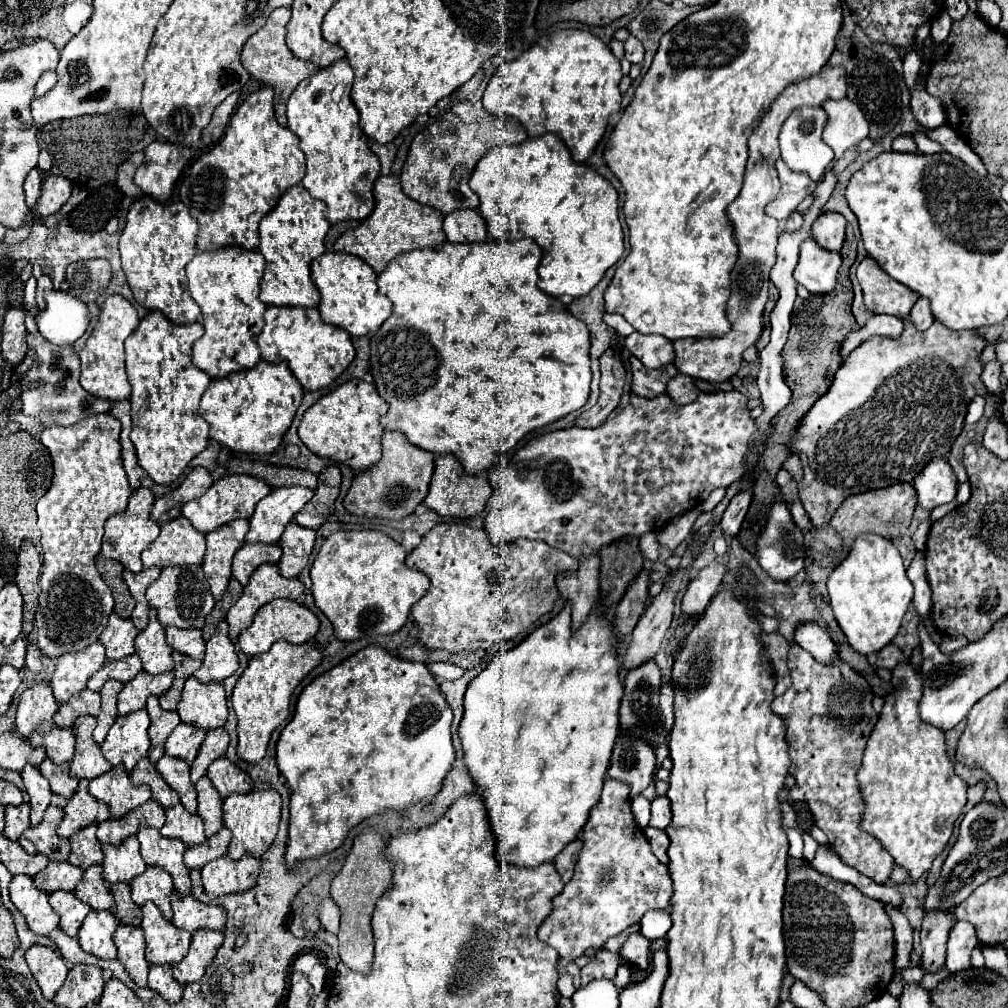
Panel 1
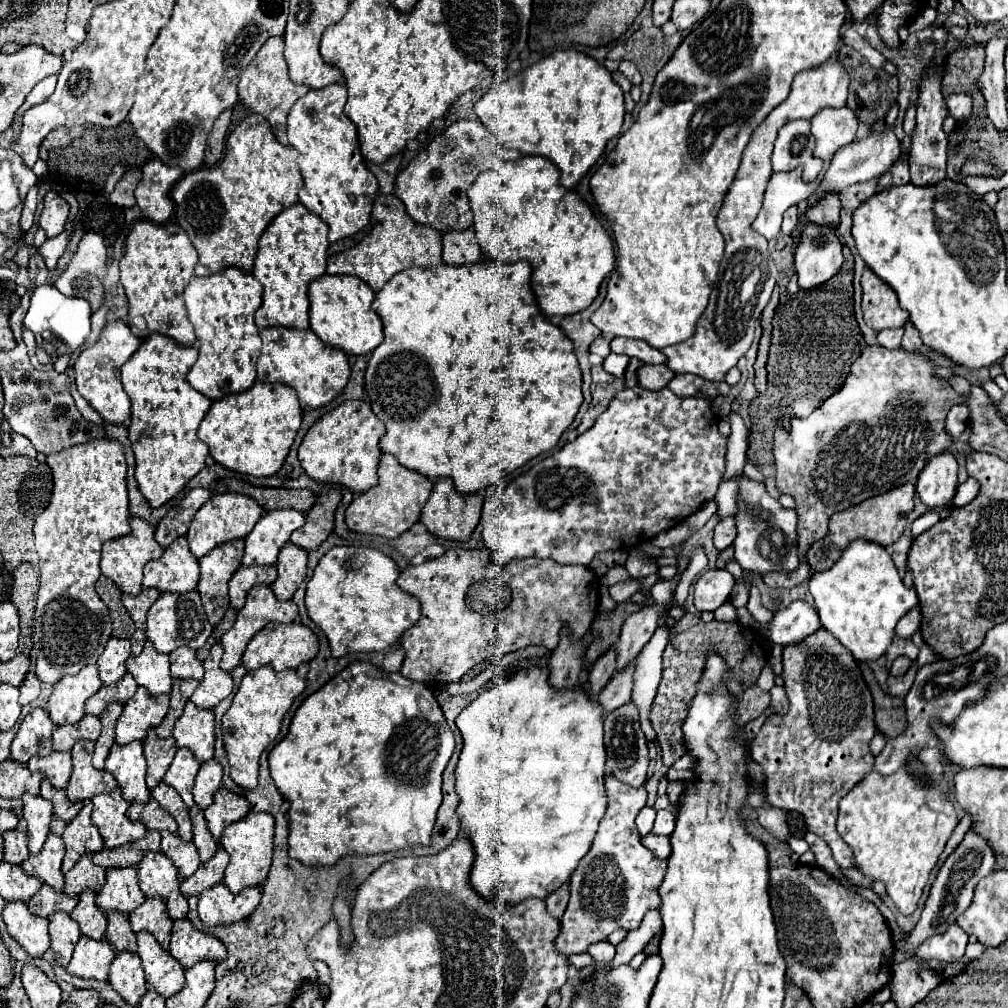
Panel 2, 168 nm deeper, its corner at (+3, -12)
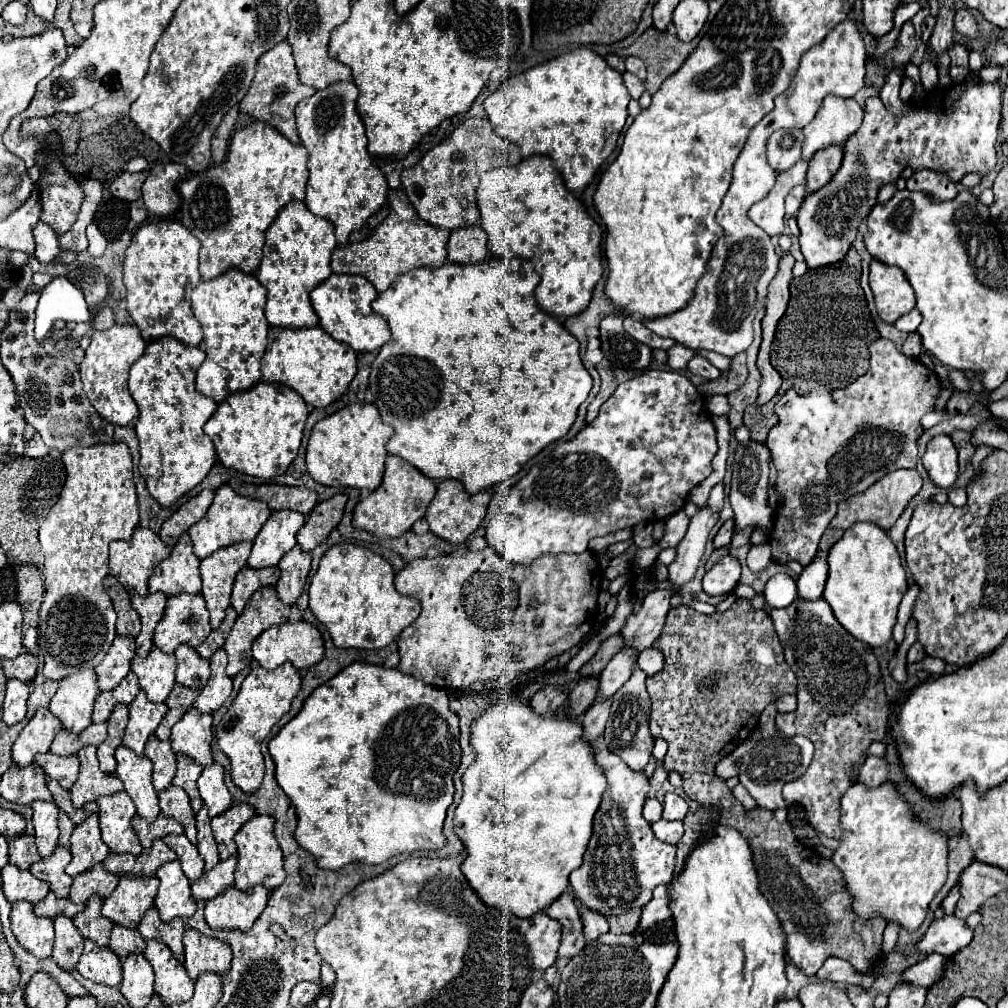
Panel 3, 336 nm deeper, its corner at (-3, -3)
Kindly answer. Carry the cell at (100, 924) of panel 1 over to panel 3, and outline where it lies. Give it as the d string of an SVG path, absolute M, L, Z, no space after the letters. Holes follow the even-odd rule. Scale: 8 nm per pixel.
M92 940L84 942L84 950L76 970L84 978L106 986L118 986L122 980L120 958L108 946L98 946Z

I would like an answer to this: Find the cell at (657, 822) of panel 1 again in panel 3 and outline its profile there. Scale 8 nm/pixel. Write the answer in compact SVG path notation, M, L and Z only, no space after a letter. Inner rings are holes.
M668 792L664 796L662 804L664 804L664 814L662 814L664 820L682 820L686 816L686 812L688 812L688 804L676 792Z

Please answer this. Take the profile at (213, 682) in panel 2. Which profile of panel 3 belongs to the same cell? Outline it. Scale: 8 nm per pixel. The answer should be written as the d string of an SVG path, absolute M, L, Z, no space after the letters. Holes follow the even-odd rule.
M220 648L212 654L210 668L212 668L212 676L194 702L194 708L204 714L218 710L232 692L232 678L224 672L224 668L226 668L226 650L224 648Z

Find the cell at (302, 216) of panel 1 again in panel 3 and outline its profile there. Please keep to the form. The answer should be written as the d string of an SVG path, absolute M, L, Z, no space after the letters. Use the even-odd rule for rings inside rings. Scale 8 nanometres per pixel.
M290 202L280 210L272 226L266 230L264 256L256 278L268 288L268 302L264 308L270 326L310 328L318 326L318 316L312 312L310 290L332 274L330 254L336 248L334 226L326 218L314 216L304 202Z

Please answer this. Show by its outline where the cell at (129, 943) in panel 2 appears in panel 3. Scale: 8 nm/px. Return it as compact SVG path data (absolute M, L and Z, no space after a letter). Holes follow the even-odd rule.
M114 924L110 944L108 944L118 956L128 956L132 952L144 952L146 942L136 932L136 928L124 928L122 924Z

